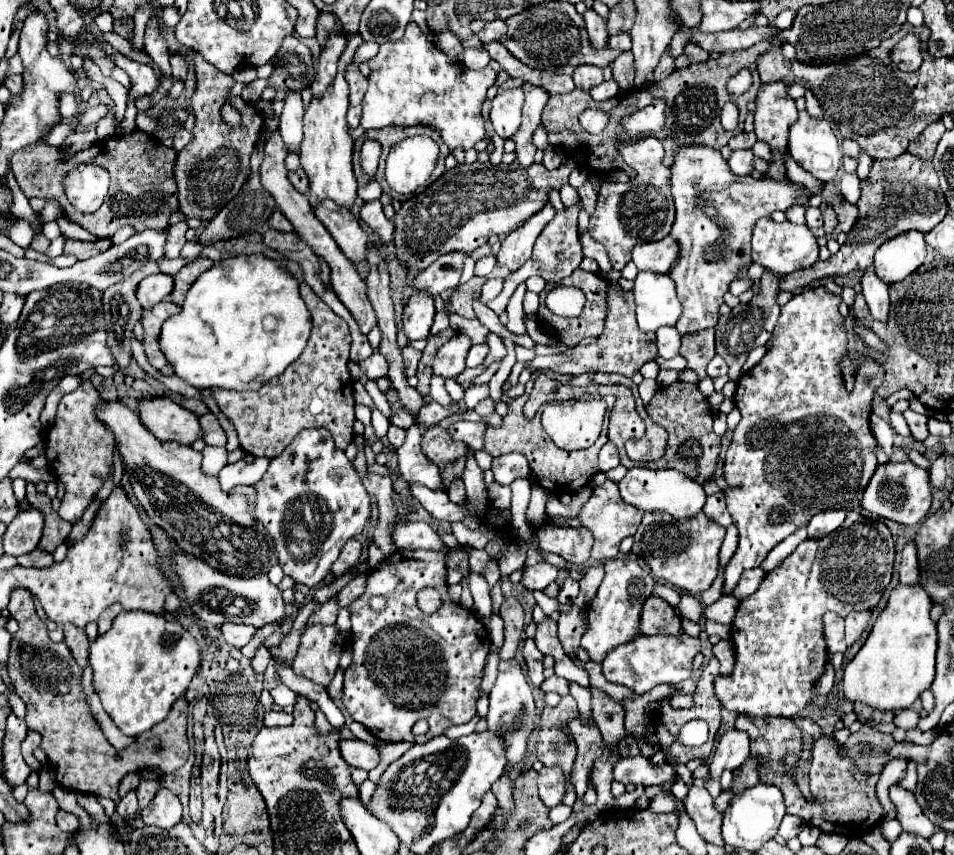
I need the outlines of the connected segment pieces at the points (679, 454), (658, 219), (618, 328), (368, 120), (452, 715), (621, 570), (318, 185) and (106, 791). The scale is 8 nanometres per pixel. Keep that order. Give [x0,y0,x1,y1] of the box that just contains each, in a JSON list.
[[645,381,721,484],[589,136,675,270],[525,284,657,376],[361,22,497,150],[343,550,491,744],[581,560,655,662],[299,34,363,208],[7,588,189,800]]

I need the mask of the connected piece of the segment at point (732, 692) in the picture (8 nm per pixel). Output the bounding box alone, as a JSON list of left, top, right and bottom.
[713,512,895,718]

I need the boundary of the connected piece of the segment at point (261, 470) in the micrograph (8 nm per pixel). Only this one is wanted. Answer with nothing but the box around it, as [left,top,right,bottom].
[219,458,269,490]

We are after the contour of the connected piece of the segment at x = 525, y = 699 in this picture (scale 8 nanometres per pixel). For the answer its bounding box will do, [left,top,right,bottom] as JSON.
[485,660,539,764]

